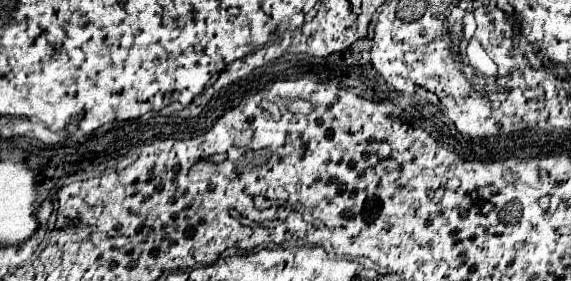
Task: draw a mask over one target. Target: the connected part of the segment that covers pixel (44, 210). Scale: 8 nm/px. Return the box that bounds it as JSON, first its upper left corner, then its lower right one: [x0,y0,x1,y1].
[37,198,53,226]

